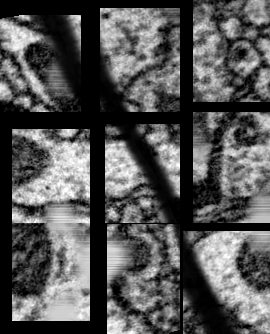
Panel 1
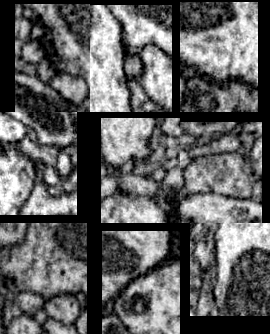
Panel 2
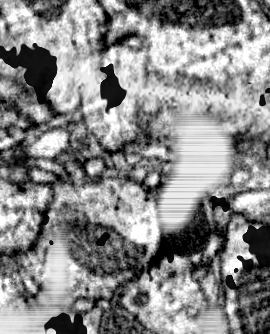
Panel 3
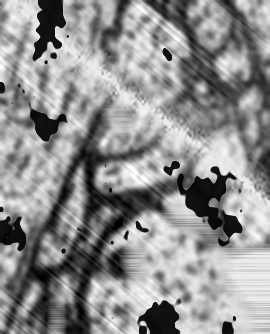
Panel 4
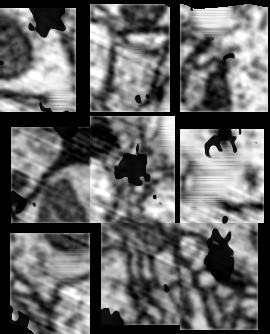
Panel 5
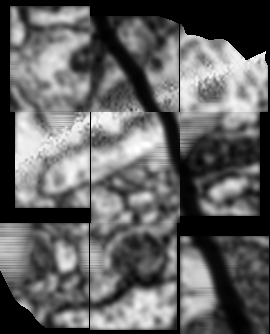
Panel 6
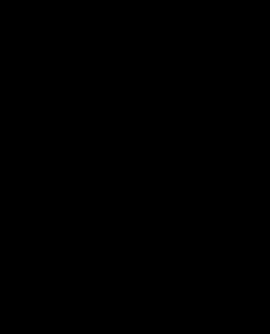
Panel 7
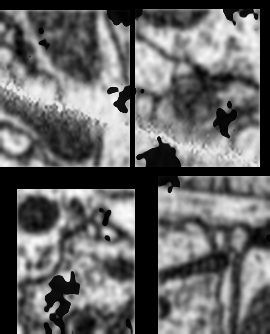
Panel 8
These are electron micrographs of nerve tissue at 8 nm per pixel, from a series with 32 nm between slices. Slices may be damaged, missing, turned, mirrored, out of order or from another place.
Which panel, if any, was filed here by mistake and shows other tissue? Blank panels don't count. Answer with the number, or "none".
4

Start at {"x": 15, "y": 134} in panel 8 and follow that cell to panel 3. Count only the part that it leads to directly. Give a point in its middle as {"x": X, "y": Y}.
{"x": 46, "y": 143}

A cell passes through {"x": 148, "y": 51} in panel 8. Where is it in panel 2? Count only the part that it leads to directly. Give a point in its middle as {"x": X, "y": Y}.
{"x": 164, "y": 83}

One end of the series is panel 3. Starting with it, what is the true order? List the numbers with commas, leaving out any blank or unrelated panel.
3, 5, 2, 1, 6, 8

